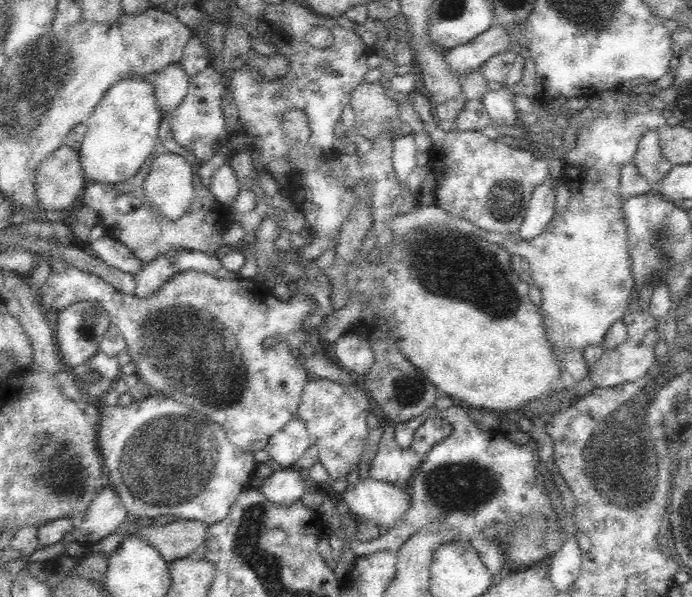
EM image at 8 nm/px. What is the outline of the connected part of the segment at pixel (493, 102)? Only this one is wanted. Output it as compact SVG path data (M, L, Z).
M505 85L499 90L490 90L482 104L497 127L518 125L518 111L514 107L514 93Z

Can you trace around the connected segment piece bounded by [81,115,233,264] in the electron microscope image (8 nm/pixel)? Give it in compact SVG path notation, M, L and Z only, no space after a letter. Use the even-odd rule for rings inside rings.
M168 115L164 116L159 124L156 146L146 162L139 168L138 174L134 174L130 180L112 186L87 181L81 194L83 205L98 213L98 219L105 229L106 235L122 242L139 260L146 264L153 262L160 256L171 253L174 255L181 251L202 252L209 256L215 255L215 252L219 250L218 244L222 240L223 234L230 228L230 219L233 218L232 208L220 204L209 189L200 182L198 174L200 162L190 152L186 152L182 146L178 146L172 140L170 125ZM166 152L183 156L192 165L194 171L193 199L190 201L190 208L178 220L169 220L163 216L156 209L156 206L148 201L148 197L144 193L144 180L150 172L152 162L160 154L166 154Z

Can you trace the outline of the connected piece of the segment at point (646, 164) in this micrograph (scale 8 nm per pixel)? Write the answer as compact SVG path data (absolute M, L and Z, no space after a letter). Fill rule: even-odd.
M657 128L646 132L639 140L631 163L636 167L639 175L650 183L651 190L656 190L655 186L673 167L673 164L662 154Z

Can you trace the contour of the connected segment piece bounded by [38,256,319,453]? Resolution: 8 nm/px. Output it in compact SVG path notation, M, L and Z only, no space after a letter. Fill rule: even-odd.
M56 256L48 259L51 272L38 290L38 301L45 311L64 310L74 302L97 300L108 313L110 324L125 339L132 362L136 365L140 382L172 396L194 410L204 412L227 434L234 446L250 452L262 450L270 436L282 430L295 417L301 396L309 381L301 357L294 357L292 349L281 340L289 332L301 328L306 316L319 310L318 303L305 292L296 292L288 301L273 296L266 285L256 279L219 278L198 270L186 270L166 282L161 290L148 298L138 298L118 292L114 286L93 273L66 263Z

